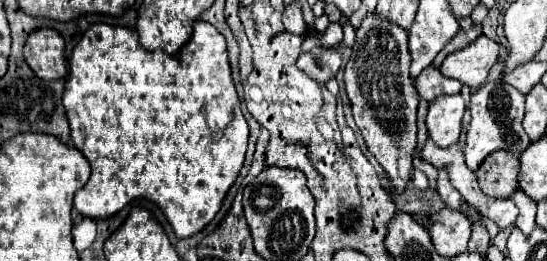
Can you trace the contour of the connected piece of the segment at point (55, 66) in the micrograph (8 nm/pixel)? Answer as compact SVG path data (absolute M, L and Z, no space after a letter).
M53 29L35 31L25 43L25 61L39 79L63 79L67 75L63 37Z

